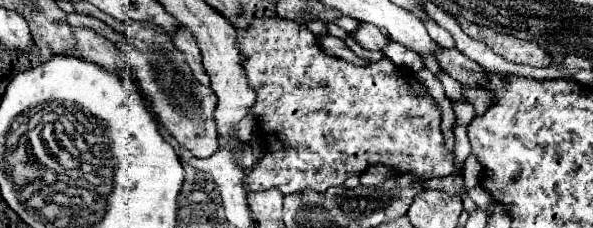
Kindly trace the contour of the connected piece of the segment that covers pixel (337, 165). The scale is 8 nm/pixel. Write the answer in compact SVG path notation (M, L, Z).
M279 18L251 20L247 30L237 34L237 48L243 56L249 86L257 92L257 100L251 106L257 120L257 136L271 152L271 158L261 158L245 178L249 190L279 188L281 194L293 194L309 188L325 192L329 186L341 186L349 176L357 176L375 164L393 166L395 172L411 170L425 180L449 176L455 170L453 154L445 148L441 134L441 110L437 102L419 80L395 74L389 58L365 68L355 66L325 54L307 26Z

